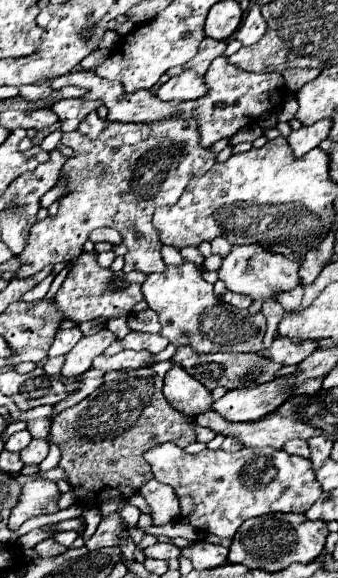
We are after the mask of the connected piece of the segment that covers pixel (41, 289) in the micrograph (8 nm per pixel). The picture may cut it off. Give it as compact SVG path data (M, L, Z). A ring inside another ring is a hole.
M49 274L46 279L44 279L41 283L35 286L30 291L26 292L20 299L22 302L35 302L37 300L41 300L44 298L46 293L48 292L51 283L55 279L56 274Z

